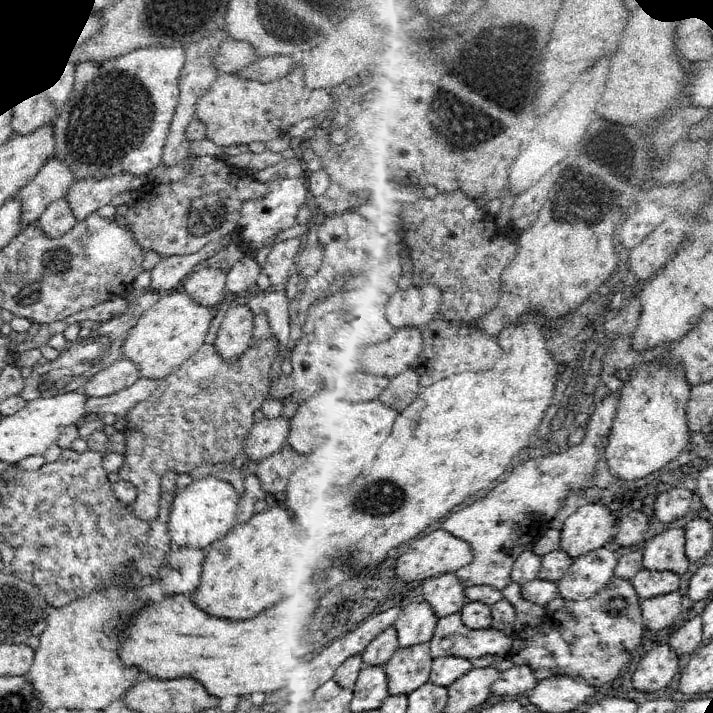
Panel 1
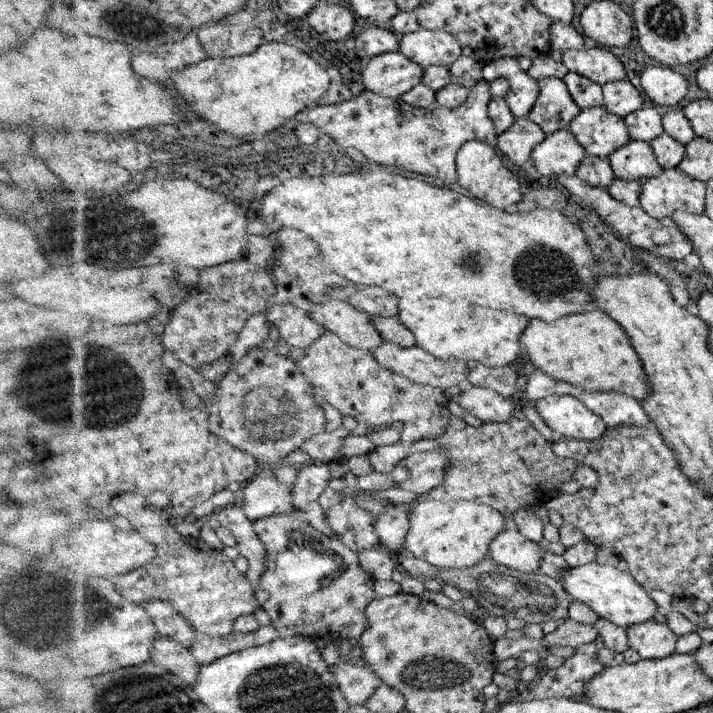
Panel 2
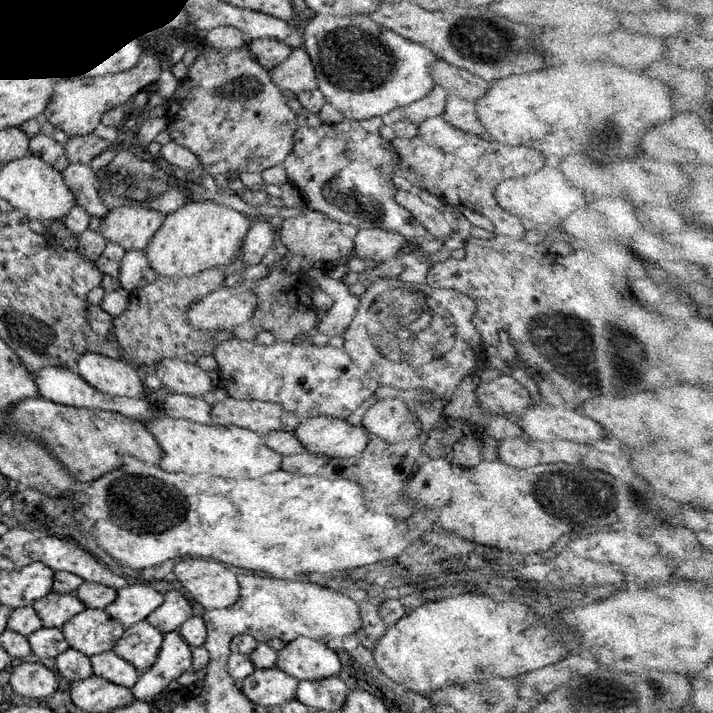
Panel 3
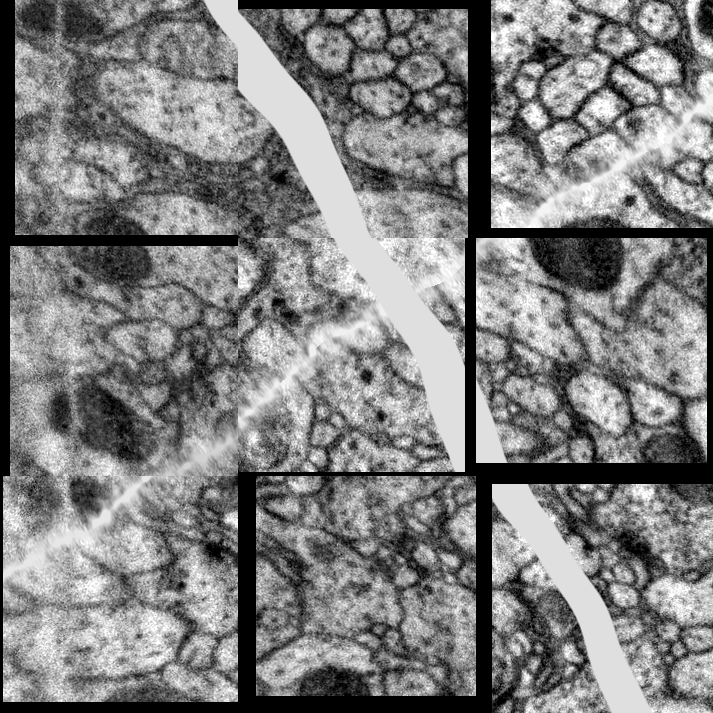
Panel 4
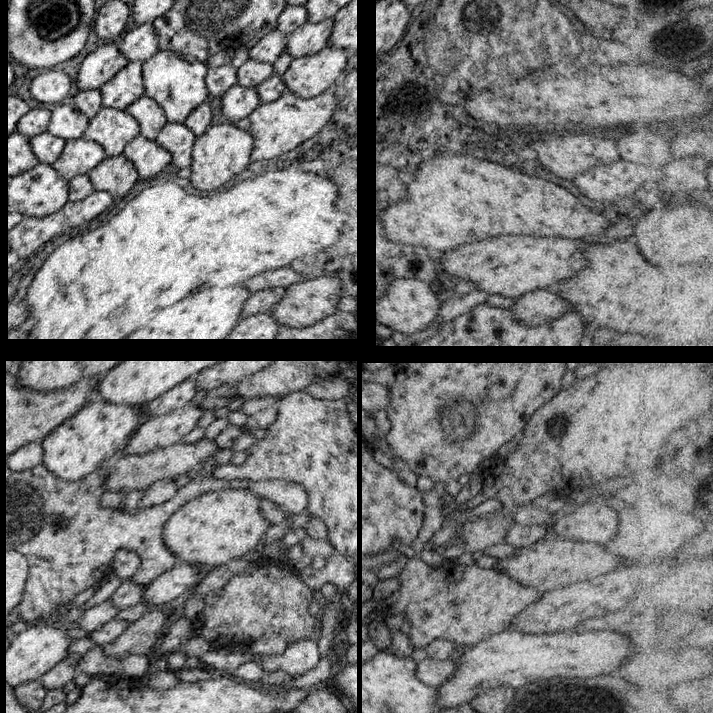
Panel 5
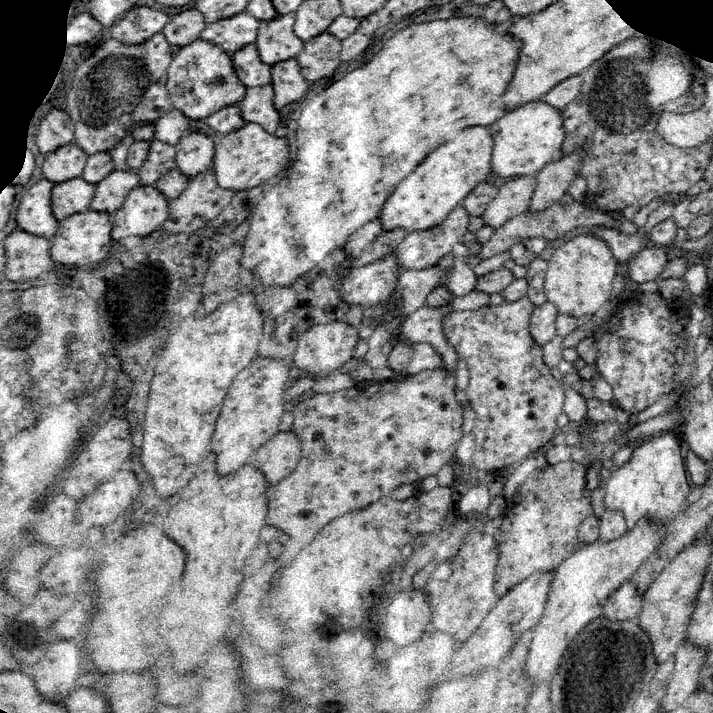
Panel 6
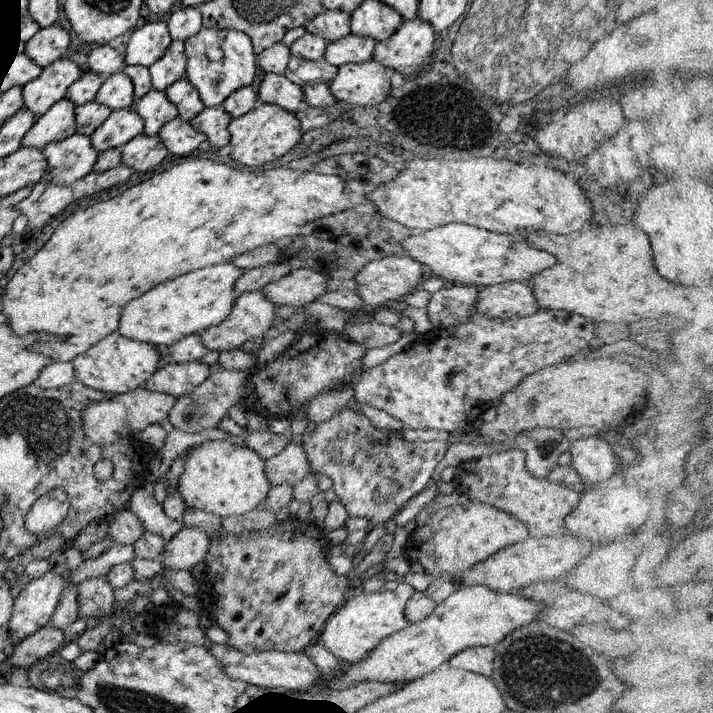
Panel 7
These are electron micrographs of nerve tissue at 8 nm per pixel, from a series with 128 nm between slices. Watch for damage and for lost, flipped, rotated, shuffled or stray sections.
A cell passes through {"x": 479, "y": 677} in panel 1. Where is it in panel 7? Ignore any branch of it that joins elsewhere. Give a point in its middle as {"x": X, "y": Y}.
{"x": 150, "y": 43}

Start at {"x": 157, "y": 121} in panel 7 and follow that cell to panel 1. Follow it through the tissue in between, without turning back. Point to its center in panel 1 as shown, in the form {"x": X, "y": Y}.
{"x": 407, "y": 670}

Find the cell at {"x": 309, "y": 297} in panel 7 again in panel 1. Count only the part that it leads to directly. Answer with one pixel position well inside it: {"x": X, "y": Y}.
{"x": 403, "y": 349}

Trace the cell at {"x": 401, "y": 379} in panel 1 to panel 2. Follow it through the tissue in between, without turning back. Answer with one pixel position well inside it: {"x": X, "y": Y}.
{"x": 374, "y": 301}

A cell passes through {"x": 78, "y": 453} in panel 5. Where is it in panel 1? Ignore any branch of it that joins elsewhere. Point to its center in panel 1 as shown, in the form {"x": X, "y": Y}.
{"x": 206, "y": 511}

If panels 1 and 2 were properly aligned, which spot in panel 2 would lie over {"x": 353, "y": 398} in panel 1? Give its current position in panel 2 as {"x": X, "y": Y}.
{"x": 399, "y": 334}

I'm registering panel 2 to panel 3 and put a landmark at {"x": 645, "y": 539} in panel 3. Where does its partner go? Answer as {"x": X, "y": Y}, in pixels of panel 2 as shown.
{"x": 60, "y": 181}

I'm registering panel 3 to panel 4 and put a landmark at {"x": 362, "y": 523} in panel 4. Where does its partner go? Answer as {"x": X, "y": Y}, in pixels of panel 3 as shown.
{"x": 313, "y": 228}

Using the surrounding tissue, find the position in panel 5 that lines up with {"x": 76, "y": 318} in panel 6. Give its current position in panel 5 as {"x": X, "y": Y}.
{"x": 442, "y": 56}

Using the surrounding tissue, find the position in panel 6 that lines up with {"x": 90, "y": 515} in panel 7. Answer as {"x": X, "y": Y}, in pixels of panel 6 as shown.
{"x": 677, "y": 168}

